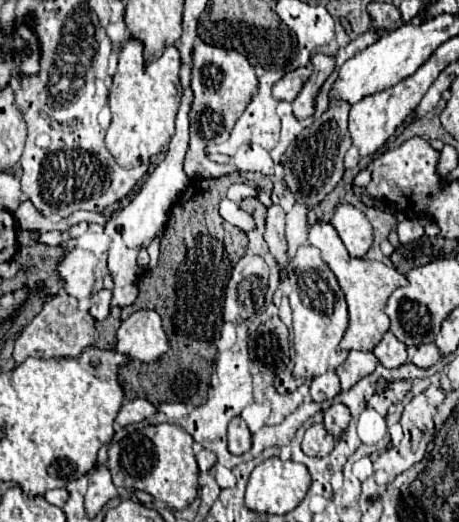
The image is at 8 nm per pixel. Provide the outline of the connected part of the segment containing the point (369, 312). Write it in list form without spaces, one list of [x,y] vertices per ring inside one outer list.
[[[314,224],[310,228],[308,240],[312,246],[316,246],[320,250],[324,262],[336,274],[338,284],[346,296],[346,304],[348,304],[348,312],[350,312],[350,326],[348,326],[348,330],[340,342],[340,348],[342,350],[364,350],[364,352],[374,350],[374,346],[380,342],[380,338],[390,328],[390,320],[382,312],[386,306],[386,300],[394,288],[406,286],[408,280],[392,266],[384,266],[382,262],[368,260],[368,258],[348,256],[346,248],[344,248],[342,240],[338,238],[332,224]]]

